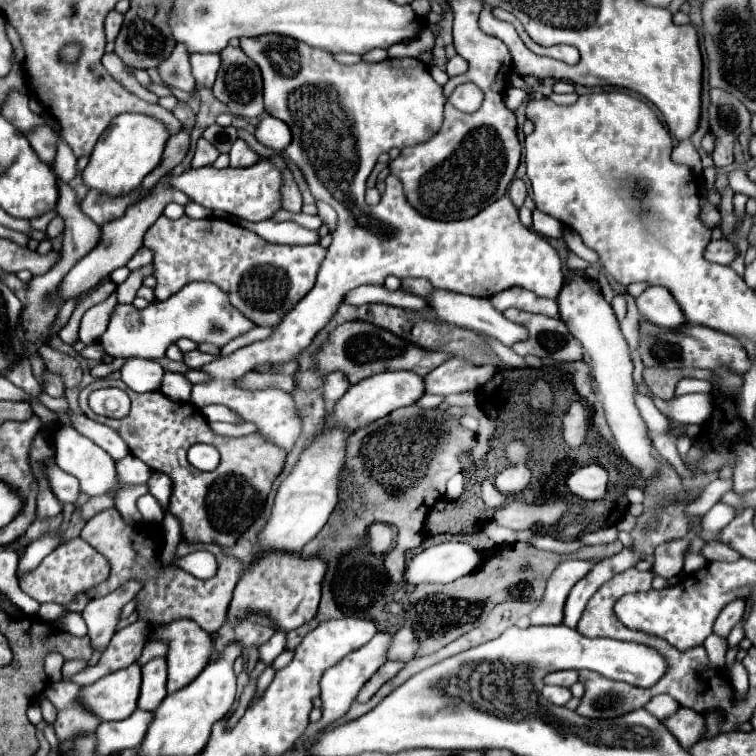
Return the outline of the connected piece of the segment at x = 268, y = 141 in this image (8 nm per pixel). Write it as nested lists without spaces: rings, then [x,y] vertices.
[[[264,116],[258,122],[254,136],[262,146],[268,146],[274,150],[284,150],[290,142],[290,128],[286,126],[286,122],[280,122],[274,116]]]

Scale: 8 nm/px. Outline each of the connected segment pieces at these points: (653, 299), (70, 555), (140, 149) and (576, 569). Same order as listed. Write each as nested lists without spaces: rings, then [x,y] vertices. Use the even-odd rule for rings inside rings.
[[[650,286],[644,294],[636,298],[636,304],[642,318],[662,328],[676,328],[686,324],[684,312],[672,298],[670,290],[664,290],[664,286]]]
[[[78,536],[78,538],[72,538],[64,544],[60,544],[54,552],[50,552],[40,562],[38,568],[22,574],[20,576],[20,588],[30,598],[34,598],[38,604],[54,602],[54,604],[66,606],[66,604],[74,602],[78,594],[84,594],[90,588],[104,582],[108,578],[108,574],[110,574],[110,564],[88,542],[84,542]]]
[[[120,114],[100,136],[86,170],[82,172],[84,182],[100,192],[110,196],[128,194],[138,188],[146,174],[150,174],[162,158],[166,140],[170,138],[168,128],[148,114]]]
[[[564,560],[552,572],[548,580],[546,594],[536,610],[530,612],[532,624],[560,624],[564,614],[564,602],[572,590],[572,586],[582,580],[600,560]]]

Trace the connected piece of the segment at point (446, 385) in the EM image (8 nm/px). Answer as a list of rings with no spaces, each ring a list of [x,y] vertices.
[[[452,358],[426,374],[426,394],[448,396],[464,390],[476,390],[484,386],[494,374],[496,368],[492,364],[474,366],[464,358]]]

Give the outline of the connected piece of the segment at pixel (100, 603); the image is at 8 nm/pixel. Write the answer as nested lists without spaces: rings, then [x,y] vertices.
[[[132,580],[132,582],[122,584],[116,592],[110,592],[108,596],[88,602],[82,616],[87,624],[92,648],[104,650],[108,646],[112,634],[116,632],[116,624],[120,620],[120,612],[124,608],[124,604],[134,600],[136,594],[140,592],[140,588],[142,588],[142,582]]]

